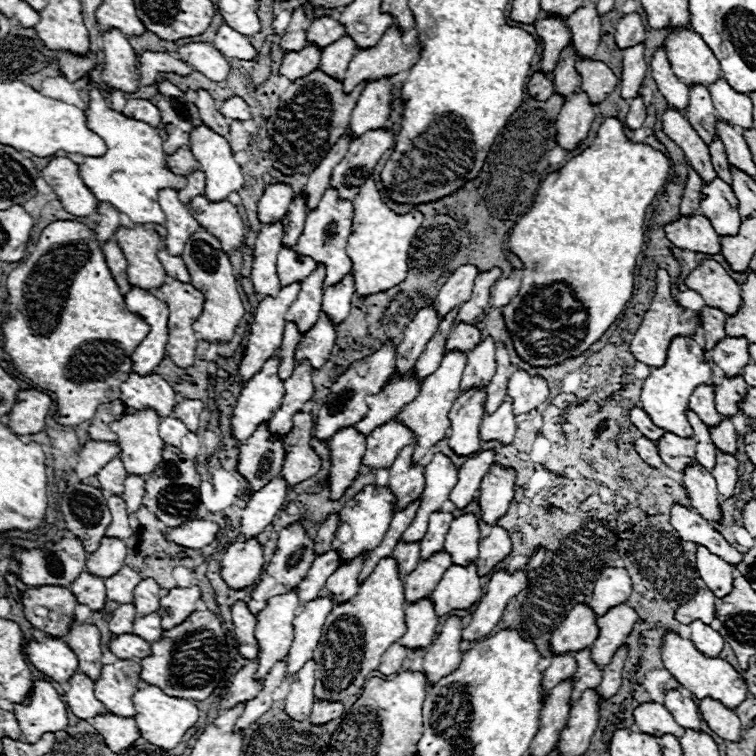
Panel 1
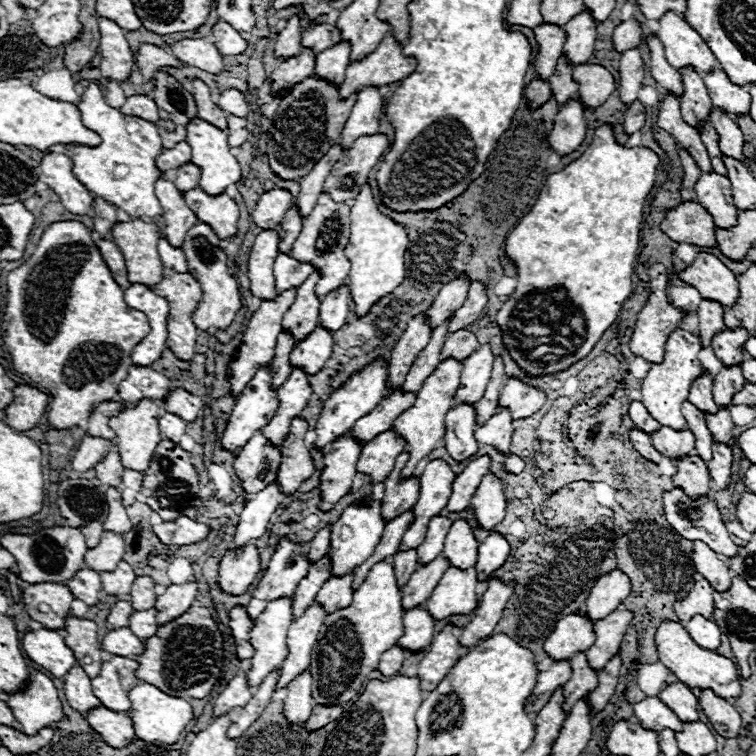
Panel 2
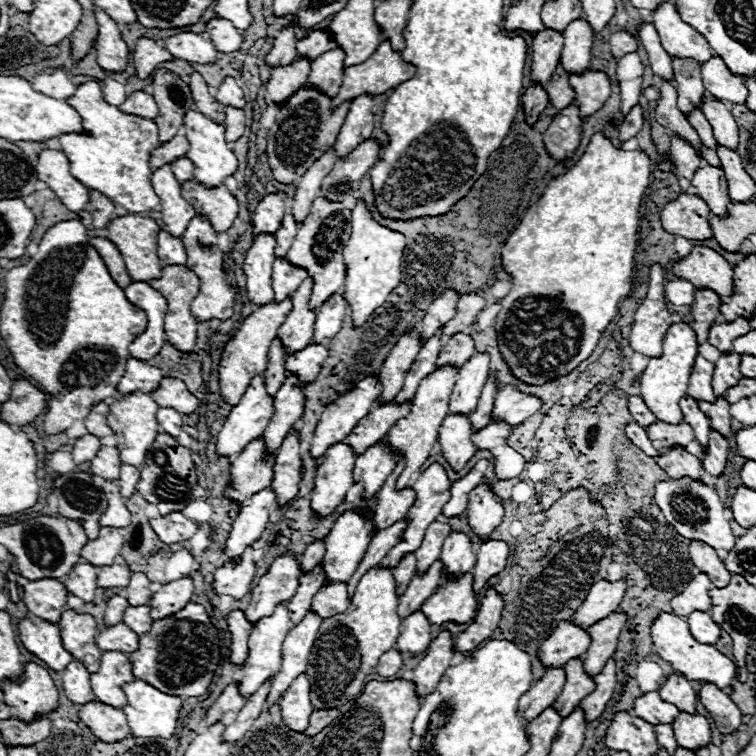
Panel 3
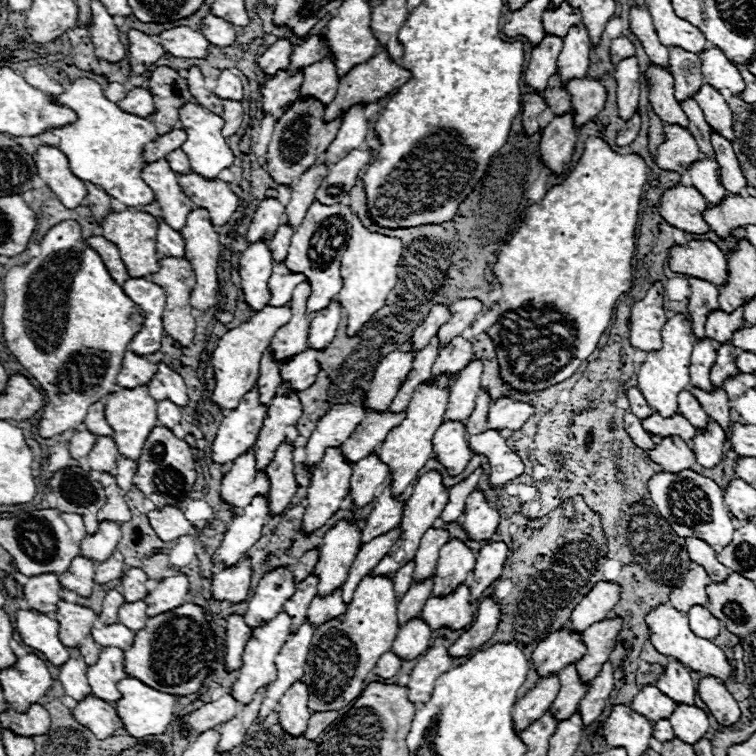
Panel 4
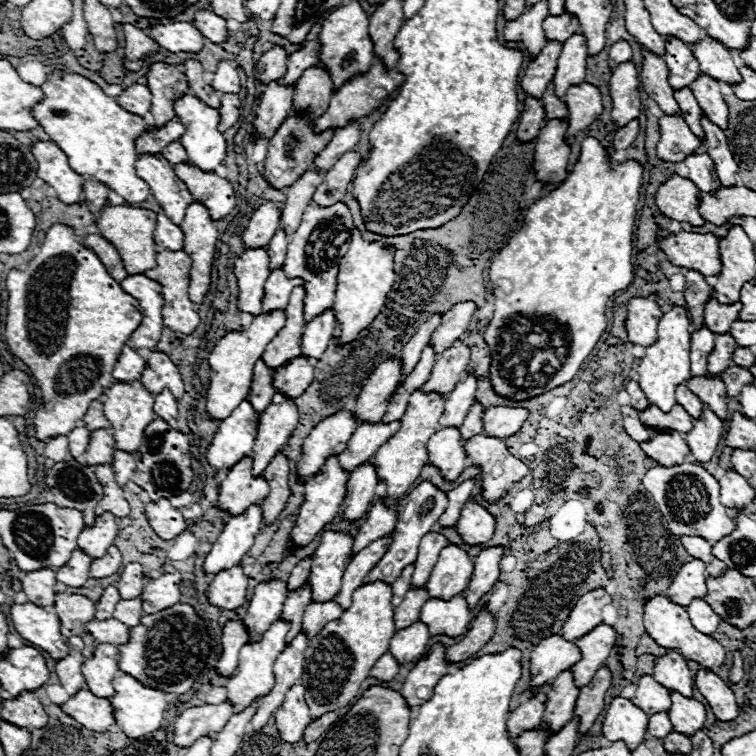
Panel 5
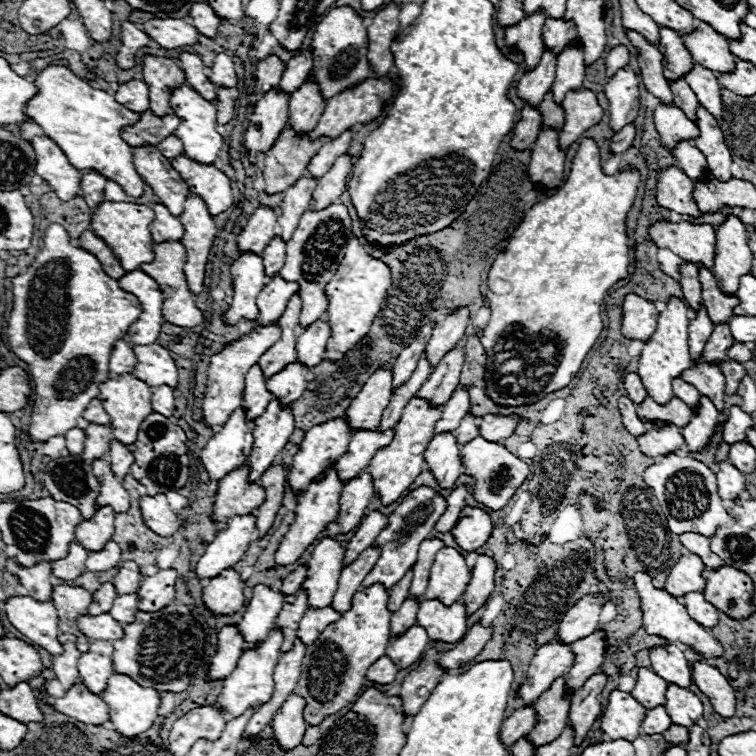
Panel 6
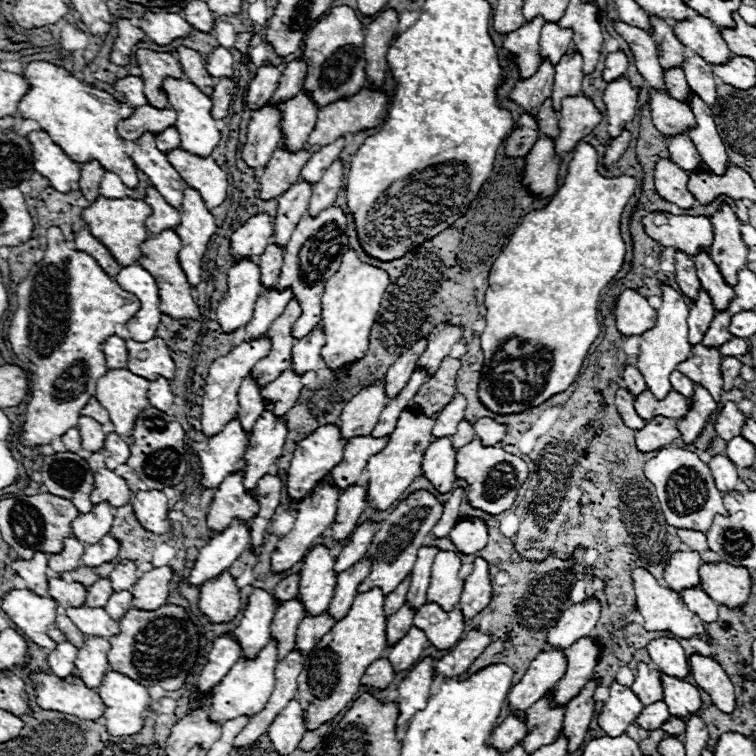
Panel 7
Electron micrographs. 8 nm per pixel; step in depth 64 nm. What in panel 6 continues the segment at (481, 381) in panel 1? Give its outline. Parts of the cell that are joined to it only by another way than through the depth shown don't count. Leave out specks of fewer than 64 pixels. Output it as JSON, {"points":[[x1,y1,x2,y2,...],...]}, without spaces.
{"points":[[460,386,442,406,442,418,434,426,434,434,442,434,446,430,454,432,460,426,460,420,468,414,468,410,470,410,470,398,468,392]]}

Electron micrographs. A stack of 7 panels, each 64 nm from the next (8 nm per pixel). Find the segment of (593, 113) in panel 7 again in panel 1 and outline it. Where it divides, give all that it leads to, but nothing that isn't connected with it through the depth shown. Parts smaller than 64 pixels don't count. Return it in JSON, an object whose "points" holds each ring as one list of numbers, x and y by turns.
{"points":[[584,58,576,62,576,70,578,74,582,74,580,90,590,96,590,104,600,104,602,100,606,100,618,84,618,78,604,62]]}

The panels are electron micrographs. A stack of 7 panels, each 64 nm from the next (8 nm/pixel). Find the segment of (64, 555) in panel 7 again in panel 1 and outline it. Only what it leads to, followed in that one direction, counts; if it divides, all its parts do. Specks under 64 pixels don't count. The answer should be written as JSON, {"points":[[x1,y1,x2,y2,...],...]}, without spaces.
{"points":[[82,572,72,584,70,584,72,594,76,596,76,600,80,604,86,604,90,610,102,610,104,602,106,602,106,588,104,588,104,580,90,574,90,572]]}

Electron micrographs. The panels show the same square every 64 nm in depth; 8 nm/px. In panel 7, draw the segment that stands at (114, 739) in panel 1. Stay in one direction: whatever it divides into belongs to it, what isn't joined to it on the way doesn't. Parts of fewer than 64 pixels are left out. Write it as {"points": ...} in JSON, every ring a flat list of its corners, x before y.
{"points":[[52,672,30,674,36,702,44,710,72,714,84,720,98,720,104,714,104,704,96,690,88,688,78,676,58,678]]}

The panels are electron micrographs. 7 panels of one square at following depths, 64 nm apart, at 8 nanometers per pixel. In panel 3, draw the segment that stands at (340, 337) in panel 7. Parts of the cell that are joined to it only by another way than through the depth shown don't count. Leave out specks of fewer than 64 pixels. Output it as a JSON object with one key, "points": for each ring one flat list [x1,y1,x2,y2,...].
{"points":[[358,202,352,208,352,236,344,248,346,258,346,282,342,296,350,304,350,318,352,326,362,326,378,306,382,306,388,298,388,294,400,284,402,272,402,256,404,256,406,238,398,232,392,232,380,224,376,224,366,210,364,202]]}

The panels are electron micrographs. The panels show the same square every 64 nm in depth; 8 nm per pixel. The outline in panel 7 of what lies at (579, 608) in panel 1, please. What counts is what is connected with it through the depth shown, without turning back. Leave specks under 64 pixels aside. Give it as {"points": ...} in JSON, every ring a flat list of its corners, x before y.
{"points":[[544,650,528,666,526,674,508,694,508,708,516,714,526,712,534,702,544,698,566,672,562,650]]}

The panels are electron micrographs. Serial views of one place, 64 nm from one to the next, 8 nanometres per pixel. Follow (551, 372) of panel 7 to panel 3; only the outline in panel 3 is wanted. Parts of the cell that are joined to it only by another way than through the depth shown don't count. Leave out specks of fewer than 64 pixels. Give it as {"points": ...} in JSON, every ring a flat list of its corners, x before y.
{"points":[[594,134,590,138,586,152,576,162,576,166,572,166,566,174,562,174,560,178,552,180,546,186,542,198,534,206,530,206,528,214,522,218,518,228,508,236,508,240,502,248,502,270,506,274,510,274,512,288,500,300,502,310,496,316,494,328,496,328,496,336,498,336,498,350,504,358,504,362,508,364,514,378,518,378,520,382,530,384,530,386,542,386,546,382,552,382,552,380,558,380,558,378,570,374,582,360,586,360,592,354,592,350,596,348,602,332,612,322,612,318,618,314,620,300,626,298,632,292,632,264,634,264,634,254,636,254,636,232,638,232,638,220,640,220,640,202,642,202,644,190,648,188,648,184,650,184,650,158,644,152,640,152,640,150,632,150,632,152,618,150,618,148,612,146,612,142,608,138,604,138,602,134]]}

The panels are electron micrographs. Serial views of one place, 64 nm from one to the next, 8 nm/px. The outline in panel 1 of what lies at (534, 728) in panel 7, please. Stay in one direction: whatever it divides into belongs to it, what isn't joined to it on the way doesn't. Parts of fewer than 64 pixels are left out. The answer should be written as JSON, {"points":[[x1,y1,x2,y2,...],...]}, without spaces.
{"points":[[588,648,574,652,574,658,578,662,578,670,572,676,574,678,574,694,572,694,572,700,570,700,572,704,578,702,578,698,582,696,584,690,596,688,600,684,600,680,602,680,602,668,592,662]]}

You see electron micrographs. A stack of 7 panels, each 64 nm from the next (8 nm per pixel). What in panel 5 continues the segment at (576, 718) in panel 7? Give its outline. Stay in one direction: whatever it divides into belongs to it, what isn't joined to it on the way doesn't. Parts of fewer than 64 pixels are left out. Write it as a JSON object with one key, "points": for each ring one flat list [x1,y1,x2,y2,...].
{"points":[[602,666,596,672,596,676,586,686,580,688,578,702,574,706,574,716,580,720,580,726,578,726,580,736,584,736,590,730,598,714,604,710,604,694,610,688,610,682,612,682,610,670]]}

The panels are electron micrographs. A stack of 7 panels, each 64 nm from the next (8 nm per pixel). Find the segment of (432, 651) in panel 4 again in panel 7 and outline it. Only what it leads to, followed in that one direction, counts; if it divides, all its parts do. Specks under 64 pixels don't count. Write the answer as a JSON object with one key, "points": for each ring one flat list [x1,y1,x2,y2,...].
{"points":[[424,658,422,662,418,662,408,676,400,682,398,686,398,722,396,728,400,728,402,724,408,724,410,718,422,710,422,706,426,706,428,698,430,698,430,684,434,680,434,668,432,668,434,660,432,658]]}

